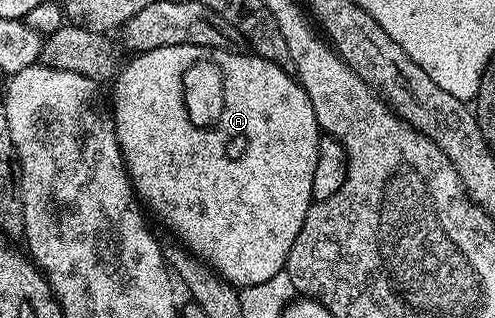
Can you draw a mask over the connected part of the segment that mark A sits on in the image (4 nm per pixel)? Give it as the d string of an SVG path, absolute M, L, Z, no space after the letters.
M174 46L153 48L144 54L134 55L130 60L132 62L128 66L126 63L114 79L115 95L109 98L109 106L113 111L115 135L123 157L123 167L131 178L135 197L149 214L151 209L152 219L155 217L165 229L172 230L179 237L176 239L200 262L206 262L218 272L224 282L242 288L265 284L265 280L273 280L273 276L284 273L289 248L293 248L293 240L297 240L297 232L301 232L301 224L305 224L305 216L313 201L313 171L317 169L317 144L321 133L317 116L313 116L313 104L309 104L309 96L303 91L303 87L288 71L277 68L277 64L260 58L254 52L234 54L217 48Z

